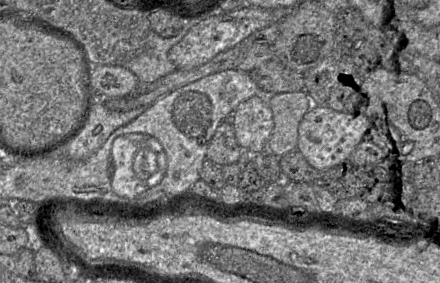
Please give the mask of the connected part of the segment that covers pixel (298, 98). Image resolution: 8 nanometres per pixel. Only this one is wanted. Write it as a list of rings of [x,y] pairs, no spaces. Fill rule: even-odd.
[[[305,90],[277,93],[266,97],[274,122],[267,150],[280,157],[297,149],[299,124],[313,107],[313,102]]]

